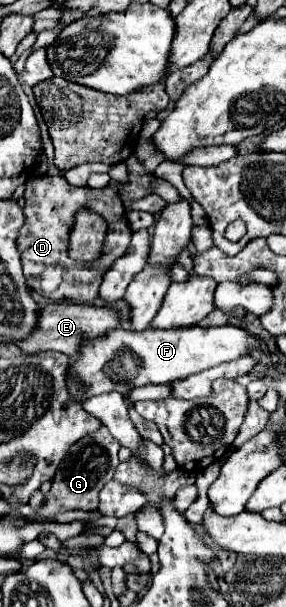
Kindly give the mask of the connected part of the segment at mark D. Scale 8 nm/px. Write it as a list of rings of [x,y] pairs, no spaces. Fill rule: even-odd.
[[[33,177],[25,185],[25,225],[17,237],[17,249],[21,253],[23,275],[27,279],[29,289],[37,291],[41,297],[51,301],[75,301],[75,303],[93,303],[99,293],[99,283],[103,281],[103,273],[115,259],[119,259],[127,251],[132,233],[127,225],[127,213],[121,197],[117,195],[115,181],[111,181],[103,189],[89,189],[89,187],[73,187],[63,177]],[[79,209],[95,211],[97,215],[105,217],[107,235],[101,257],[95,265],[85,261],[75,261],[69,257],[69,233],[71,223]]]

